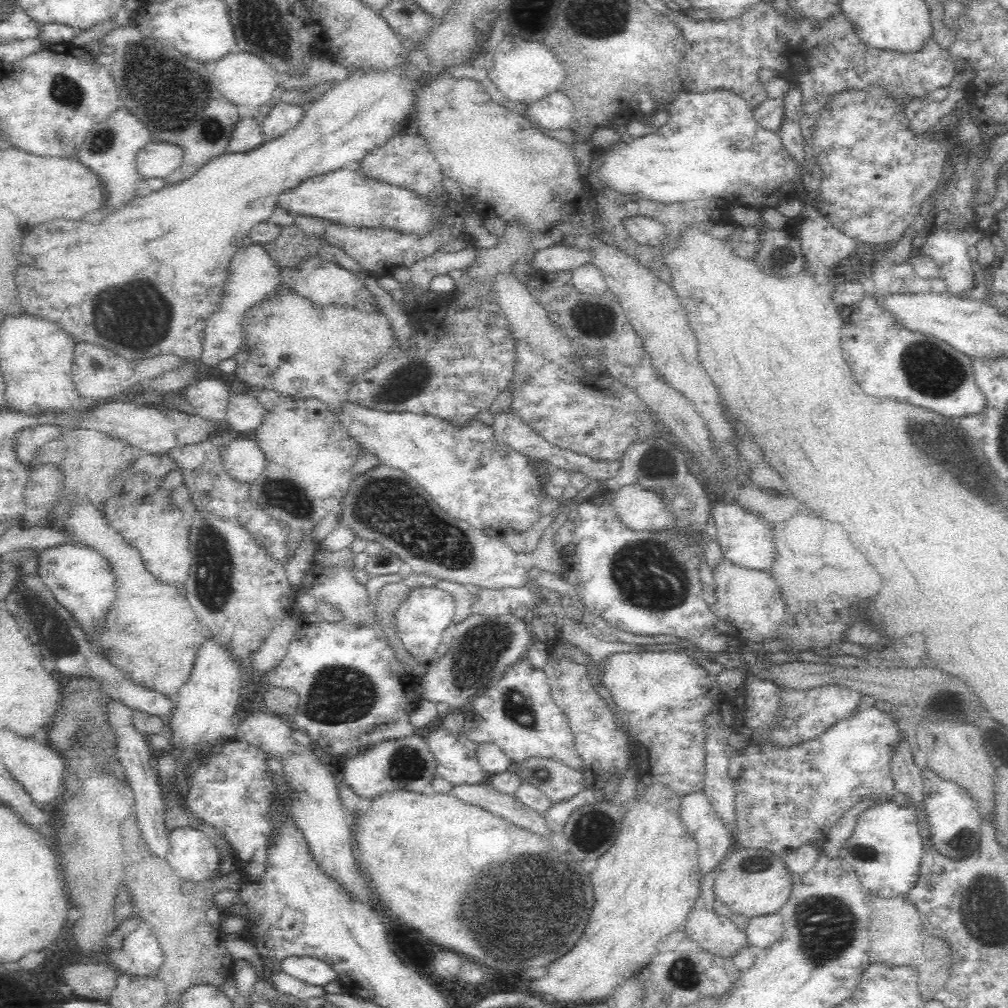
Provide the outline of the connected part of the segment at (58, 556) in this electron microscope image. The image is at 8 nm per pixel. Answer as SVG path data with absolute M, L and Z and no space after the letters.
M62 542L46 546L37 552L37 573L53 592L56 600L63 604L88 633L92 620L114 600L114 576L108 561L92 547L76 542Z

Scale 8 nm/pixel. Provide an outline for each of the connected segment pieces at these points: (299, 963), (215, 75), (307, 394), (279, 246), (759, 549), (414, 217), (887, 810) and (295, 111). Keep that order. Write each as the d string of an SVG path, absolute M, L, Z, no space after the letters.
M312 956L285 958L281 962L281 971L304 982L320 986L339 980L338 972L330 963Z
M238 52L238 54L226 54L224 58L214 62L214 70L210 72L212 80L216 82L218 90L222 92L224 98L234 102L245 109L247 112L253 112L258 107L272 100L277 94L282 83L282 79L276 74L273 68L267 62L264 62L256 54L248 52Z
M280 284L277 288L274 288L274 292L262 296L258 302L254 302L252 306L245 312L244 318L242 318L243 328L243 342L241 350L238 350L237 354L234 354L234 362L237 362L237 369L235 374L230 376L230 380L234 384L248 390L255 390L257 388L267 388L277 392L280 396L289 396L295 399L305 398L317 398L326 404L327 408L338 408L340 404L344 404L347 401L346 398L346 383L342 381L342 377L336 375L336 368L338 364L343 364L347 372L360 372L360 370L366 370L366 366L372 366L376 362L376 358L380 357L388 351L391 346L393 337L392 330L388 319L376 308L376 310L360 310L353 306L346 304L336 304L335 302L317 302L312 300L303 294L300 294L295 288L284 287L284 284Z
M295 224L282 226L282 234L272 242L264 244L264 249L277 262L280 268L297 266L300 258L306 258L310 254L317 254L321 248L321 242L306 237Z
M724 500L714 502L712 516L712 535L716 545L726 548L722 550L724 556L734 560L746 568L770 568L774 562L774 546L772 546L772 529L768 528L766 521L758 518L748 511L732 505Z
M345 167L332 172L308 177L296 186L282 190L275 207L295 218L308 217L330 220L348 226L394 227L398 231L428 231L431 226L429 208L410 190L376 182L358 173L356 168Z
M888 800L882 804L874 802L859 814L858 824L837 850L837 856L854 869L860 884L868 892L874 892L880 898L896 898L906 896L916 886L923 850L918 818L912 807L909 803L902 805Z
M278 102L267 116L259 122L264 136L268 141L281 137L286 131L298 126L305 115L305 111L305 105Z

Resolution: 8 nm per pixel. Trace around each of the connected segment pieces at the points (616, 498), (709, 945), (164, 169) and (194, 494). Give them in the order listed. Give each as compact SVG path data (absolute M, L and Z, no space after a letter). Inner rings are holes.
M622 486L611 492L608 505L616 519L633 531L659 531L670 524L670 513L664 511L658 495L638 486Z
M693 910L685 922L687 930L699 942L699 945L721 957L735 957L741 950L752 949L748 935L736 922L732 922L726 910Z
M151 140L134 154L134 171L142 178L166 178L182 162L182 149L174 143Z
M214 437L201 445L176 447L168 452L178 466L183 469L183 480L191 493L189 505L207 504L209 508L224 518L244 524L246 530L250 530L254 534L254 538L258 542L262 542L272 556L280 560L286 559L287 564L293 557L286 556L286 551L284 551L284 529L282 529L282 525L278 524L276 520L272 520L270 516L266 516L262 510L250 506L248 497L246 497L249 494L249 484L230 478L220 463L222 450L227 443L227 437ZM268 520L272 520L272 522L268 522Z

